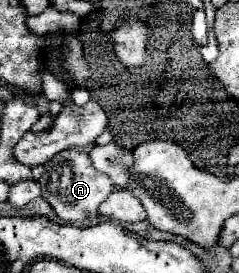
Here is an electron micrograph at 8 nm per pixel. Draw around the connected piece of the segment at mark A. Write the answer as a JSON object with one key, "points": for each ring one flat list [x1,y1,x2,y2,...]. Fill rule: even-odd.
{"points":[[80,150,60,152,50,162,46,162,38,182,42,186,42,196,48,200,48,204,54,208,54,212,64,222,84,220,86,216,96,216,98,214,98,206,112,192,110,180,106,180,106,176,102,176,90,164,90,156,86,156,86,152,80,152]]}

